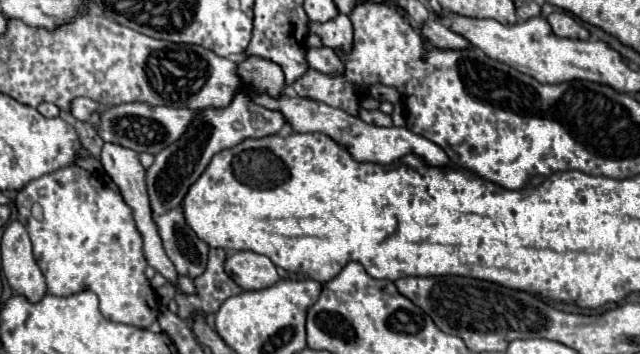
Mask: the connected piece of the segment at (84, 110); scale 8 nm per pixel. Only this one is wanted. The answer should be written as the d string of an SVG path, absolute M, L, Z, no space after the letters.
M78 98L72 104L72 116L78 120L84 120L84 122L90 118L92 112L102 112L102 110L104 110L104 106L100 106L98 102L94 102L90 98Z

